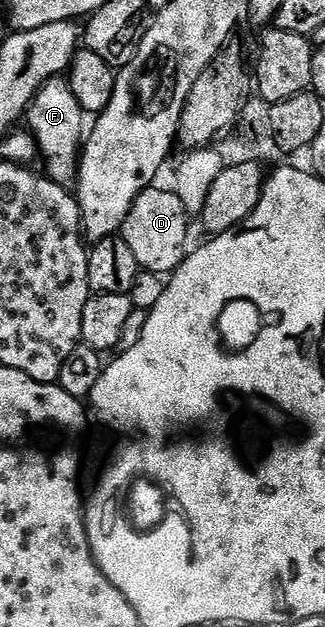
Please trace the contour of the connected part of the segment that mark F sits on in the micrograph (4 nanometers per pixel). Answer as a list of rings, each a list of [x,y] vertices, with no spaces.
[[[63,76],[53,77],[34,93],[27,109],[24,121],[27,130],[35,140],[40,157],[44,159],[44,173],[58,185],[71,186],[78,175],[78,163],[81,160],[81,147],[84,143],[86,114],[76,97],[72,95],[69,80]]]

